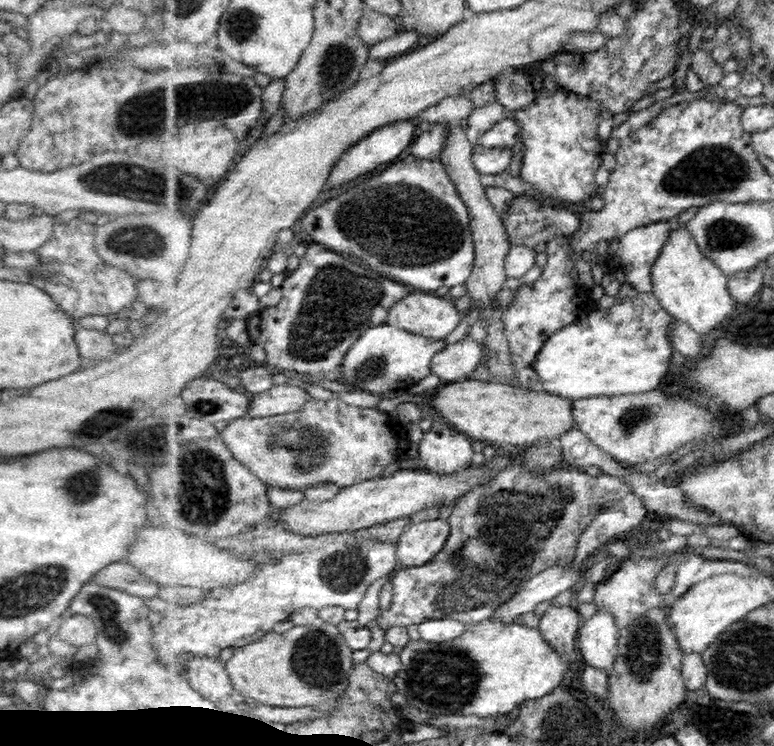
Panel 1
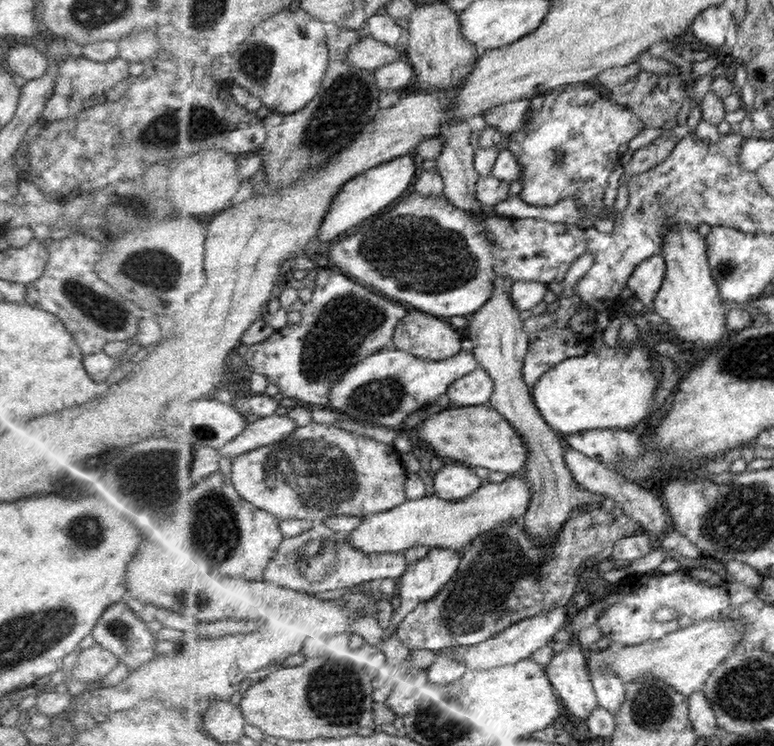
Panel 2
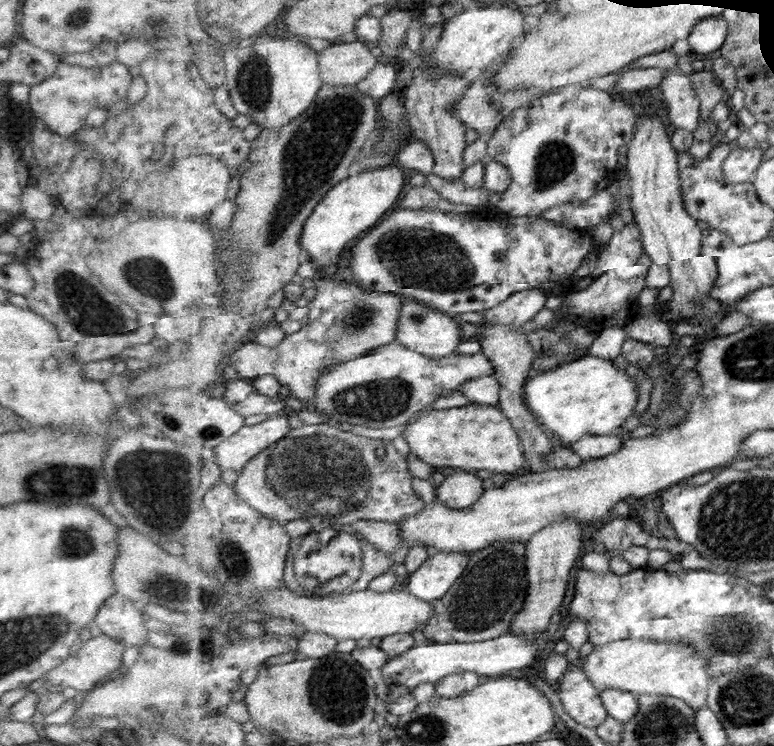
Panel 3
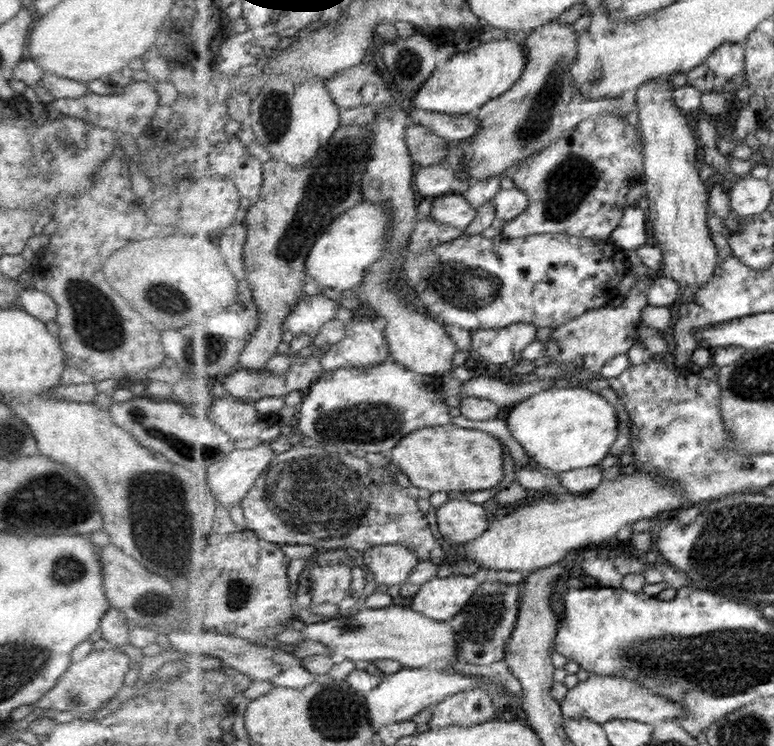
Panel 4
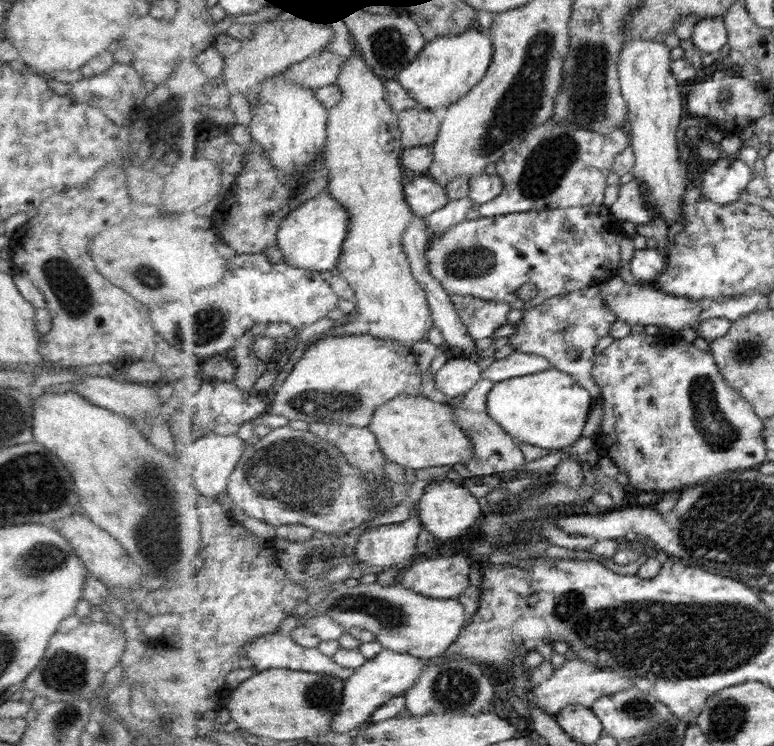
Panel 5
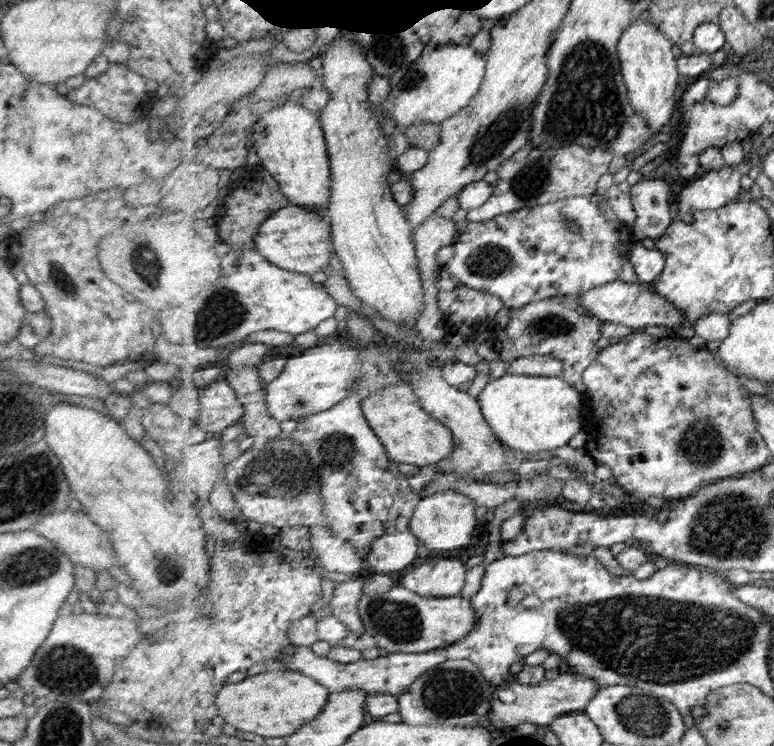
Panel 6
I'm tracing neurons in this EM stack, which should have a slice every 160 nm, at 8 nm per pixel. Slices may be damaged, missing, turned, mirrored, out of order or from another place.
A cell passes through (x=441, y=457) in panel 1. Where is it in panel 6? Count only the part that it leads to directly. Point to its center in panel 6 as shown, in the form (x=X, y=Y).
(x=444, y=522)

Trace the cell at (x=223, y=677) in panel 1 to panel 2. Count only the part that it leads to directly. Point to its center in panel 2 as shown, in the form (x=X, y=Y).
(x=225, y=721)

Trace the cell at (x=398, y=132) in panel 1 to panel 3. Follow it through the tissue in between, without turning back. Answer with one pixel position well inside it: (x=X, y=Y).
(x=354, y=206)

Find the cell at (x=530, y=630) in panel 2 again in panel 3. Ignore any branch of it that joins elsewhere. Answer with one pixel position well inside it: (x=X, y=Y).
(x=427, y=663)

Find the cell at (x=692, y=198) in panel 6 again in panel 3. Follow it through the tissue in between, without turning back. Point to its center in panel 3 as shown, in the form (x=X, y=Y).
(x=742, y=166)

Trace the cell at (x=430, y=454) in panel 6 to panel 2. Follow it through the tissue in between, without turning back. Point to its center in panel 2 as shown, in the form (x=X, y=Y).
(x=476, y=437)

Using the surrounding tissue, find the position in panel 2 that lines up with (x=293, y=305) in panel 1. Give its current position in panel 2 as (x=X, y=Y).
(x=305, y=333)

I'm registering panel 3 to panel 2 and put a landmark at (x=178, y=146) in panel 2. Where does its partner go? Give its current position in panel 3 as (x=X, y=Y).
(x=175, y=149)

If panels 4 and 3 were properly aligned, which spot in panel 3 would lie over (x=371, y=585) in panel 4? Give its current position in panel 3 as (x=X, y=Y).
(x=368, y=562)

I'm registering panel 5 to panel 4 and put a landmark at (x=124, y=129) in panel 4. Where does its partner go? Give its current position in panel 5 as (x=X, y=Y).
(x=109, y=110)

